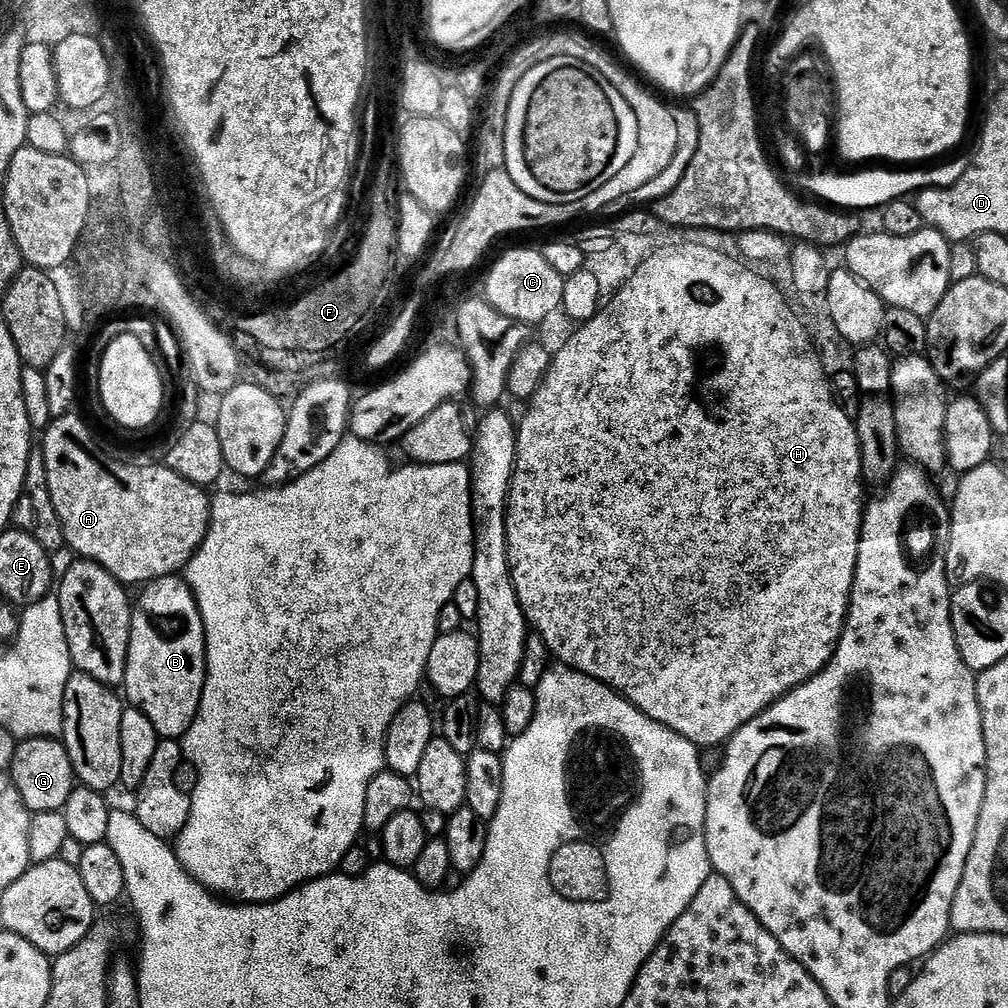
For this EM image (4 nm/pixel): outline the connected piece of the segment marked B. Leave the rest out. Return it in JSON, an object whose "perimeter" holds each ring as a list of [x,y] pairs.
{"perimeter":[[[164,576],[154,580],[141,589],[138,606],[150,616],[140,613],[132,619],[131,637],[128,640],[127,662],[124,665],[122,681],[123,695],[127,703],[138,706],[140,711],[150,718],[154,730],[161,738],[176,736],[182,738],[192,729],[196,715],[200,713],[200,699],[204,693],[207,680],[207,636],[200,607],[197,606],[196,596],[183,579],[176,576]]]}

